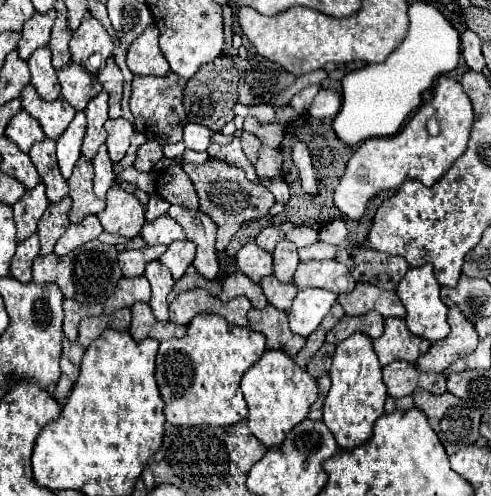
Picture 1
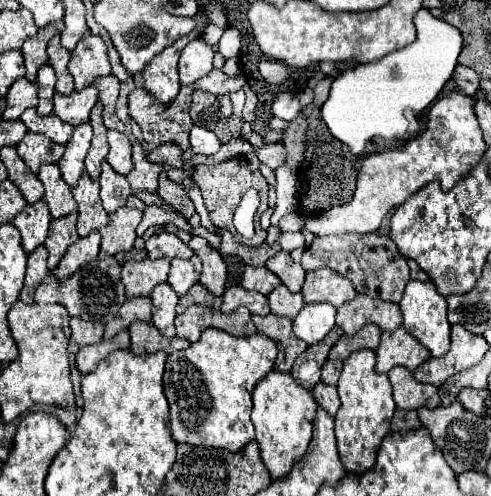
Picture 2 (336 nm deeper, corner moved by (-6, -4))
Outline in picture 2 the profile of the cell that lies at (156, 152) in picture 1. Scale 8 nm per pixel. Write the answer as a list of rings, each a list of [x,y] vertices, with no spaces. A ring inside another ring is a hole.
[[[164,143],[148,153],[148,161],[170,165],[174,169],[182,169],[182,151],[174,143]]]

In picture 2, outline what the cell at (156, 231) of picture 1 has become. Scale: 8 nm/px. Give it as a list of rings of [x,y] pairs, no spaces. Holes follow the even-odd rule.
[[[166,231],[154,233],[146,241],[146,251],[148,251],[150,259],[158,259],[158,257],[168,257],[168,259],[182,257],[182,259],[190,259],[194,255],[194,251],[184,241],[180,241],[176,235],[166,233]]]

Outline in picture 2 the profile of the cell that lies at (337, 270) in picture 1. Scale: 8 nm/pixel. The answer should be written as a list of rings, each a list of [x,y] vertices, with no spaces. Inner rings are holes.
[[[324,267],[324,269],[306,273],[306,283],[302,287],[302,295],[304,295],[306,303],[326,301],[326,303],[332,303],[334,307],[340,307],[342,303],[356,297],[356,289],[350,279]]]

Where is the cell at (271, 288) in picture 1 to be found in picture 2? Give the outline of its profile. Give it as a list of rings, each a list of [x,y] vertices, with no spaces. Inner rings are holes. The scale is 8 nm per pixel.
[[[278,285],[268,295],[268,301],[270,301],[270,309],[274,315],[288,317],[288,319],[294,319],[300,313],[300,309],[304,307],[302,293],[292,293],[286,285]]]

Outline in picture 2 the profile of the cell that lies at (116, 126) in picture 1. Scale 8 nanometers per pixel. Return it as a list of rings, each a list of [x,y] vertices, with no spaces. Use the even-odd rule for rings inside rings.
[[[108,131],[108,143],[110,151],[106,155],[106,161],[112,165],[112,169],[120,175],[128,175],[132,171],[132,143],[122,131]]]

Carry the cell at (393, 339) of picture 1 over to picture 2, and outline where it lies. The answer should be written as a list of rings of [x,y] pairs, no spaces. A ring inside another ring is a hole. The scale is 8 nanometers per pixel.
[[[398,327],[396,331],[382,333],[382,341],[376,349],[376,357],[378,357],[376,371],[388,373],[396,365],[402,365],[402,367],[414,371],[418,365],[422,365],[426,359],[430,359],[430,353],[404,327]]]

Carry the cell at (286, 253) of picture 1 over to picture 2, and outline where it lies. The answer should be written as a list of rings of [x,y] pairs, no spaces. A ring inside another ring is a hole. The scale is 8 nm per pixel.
[[[288,251],[276,253],[272,259],[266,261],[266,267],[268,267],[272,273],[276,273],[276,275],[280,277],[280,281],[282,281],[292,293],[298,293],[298,291],[302,289],[302,285],[304,285],[304,275],[306,275],[306,273],[304,273],[302,265],[298,265],[298,263],[292,261],[292,257],[290,257]]]

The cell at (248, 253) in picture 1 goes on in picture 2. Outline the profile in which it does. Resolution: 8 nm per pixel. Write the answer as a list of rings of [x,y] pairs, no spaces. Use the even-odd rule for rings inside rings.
[[[246,265],[244,273],[242,273],[240,285],[244,289],[254,289],[254,291],[258,291],[262,295],[268,295],[274,287],[280,285],[280,279],[278,279],[278,275],[274,275],[272,271],[268,271],[264,265],[262,267]]]

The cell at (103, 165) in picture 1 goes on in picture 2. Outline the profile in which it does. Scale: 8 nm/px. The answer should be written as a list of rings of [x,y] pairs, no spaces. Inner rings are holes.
[[[106,161],[102,163],[102,175],[100,175],[100,199],[108,213],[116,211],[118,207],[126,205],[130,191],[130,183],[124,175],[118,175]]]

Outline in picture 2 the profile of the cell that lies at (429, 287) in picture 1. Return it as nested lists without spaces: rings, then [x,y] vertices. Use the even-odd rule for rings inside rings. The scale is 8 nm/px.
[[[408,281],[404,289],[404,297],[398,303],[404,315],[404,327],[410,331],[432,357],[442,357],[450,351],[450,323],[446,319],[446,297],[440,295],[432,281]]]

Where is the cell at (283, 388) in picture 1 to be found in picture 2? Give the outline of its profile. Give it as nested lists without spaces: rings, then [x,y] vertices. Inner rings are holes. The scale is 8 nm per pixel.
[[[272,369],[252,391],[252,423],[256,429],[256,441],[260,445],[260,455],[264,465],[268,467],[272,479],[280,479],[290,473],[296,461],[308,449],[312,439],[312,421],[318,411],[318,403],[314,395],[298,385],[290,373],[280,373]]]

